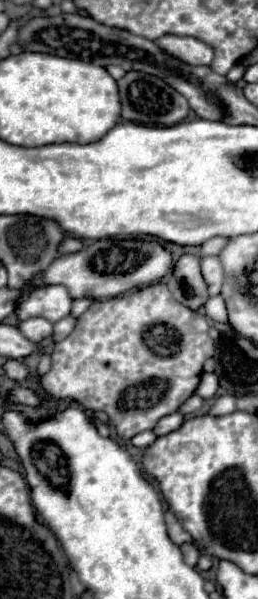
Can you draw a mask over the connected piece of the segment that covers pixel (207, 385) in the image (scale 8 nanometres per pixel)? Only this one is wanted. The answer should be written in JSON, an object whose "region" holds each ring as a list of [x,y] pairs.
{"region":[[[203,373],[201,375],[201,383],[199,383],[199,387],[197,387],[197,395],[201,397],[201,399],[211,399],[215,393],[217,393],[217,387],[219,387],[219,383],[217,383],[217,375],[215,373]]]}

